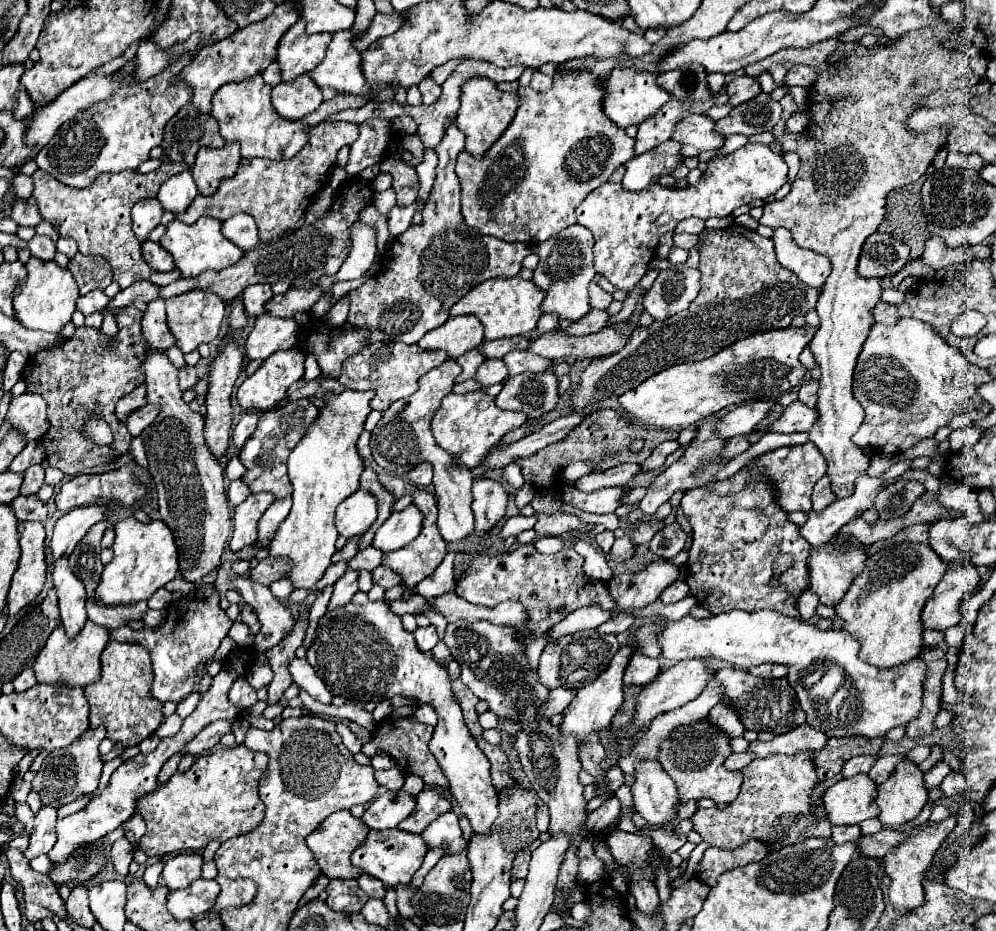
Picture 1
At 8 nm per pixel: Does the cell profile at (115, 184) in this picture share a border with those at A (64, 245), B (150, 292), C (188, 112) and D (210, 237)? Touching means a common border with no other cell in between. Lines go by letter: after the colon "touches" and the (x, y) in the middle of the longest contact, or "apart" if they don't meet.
A: touches (73, 240)
B: touches (140, 280)
C: touches (181, 161)
D: touches (179, 271)

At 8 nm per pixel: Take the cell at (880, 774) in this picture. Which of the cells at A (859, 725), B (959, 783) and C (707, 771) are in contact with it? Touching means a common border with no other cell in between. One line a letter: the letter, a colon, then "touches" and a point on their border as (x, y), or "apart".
A: apart
B: apart
C: apart

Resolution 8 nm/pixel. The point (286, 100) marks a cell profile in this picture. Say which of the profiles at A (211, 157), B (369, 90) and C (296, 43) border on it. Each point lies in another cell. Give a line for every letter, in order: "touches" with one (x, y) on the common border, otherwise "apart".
A: apart
B: touches (317, 85)
C: touches (295, 78)

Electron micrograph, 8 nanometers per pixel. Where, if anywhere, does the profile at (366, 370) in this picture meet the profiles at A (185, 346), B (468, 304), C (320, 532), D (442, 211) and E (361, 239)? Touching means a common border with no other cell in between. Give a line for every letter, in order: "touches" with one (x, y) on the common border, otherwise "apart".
A: apart
B: apart
C: touches (364, 390)
D: touches (393, 341)
E: apart

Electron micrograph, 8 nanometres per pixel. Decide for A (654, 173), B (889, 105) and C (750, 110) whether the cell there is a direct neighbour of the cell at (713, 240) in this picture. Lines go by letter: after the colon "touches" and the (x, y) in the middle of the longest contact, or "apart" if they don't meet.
A: apart
B: touches (818, 298)
C: apart

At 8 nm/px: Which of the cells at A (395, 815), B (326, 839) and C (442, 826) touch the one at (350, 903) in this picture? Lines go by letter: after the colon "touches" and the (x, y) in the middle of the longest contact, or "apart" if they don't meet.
A: apart
B: touches (342, 878)
C: apart

